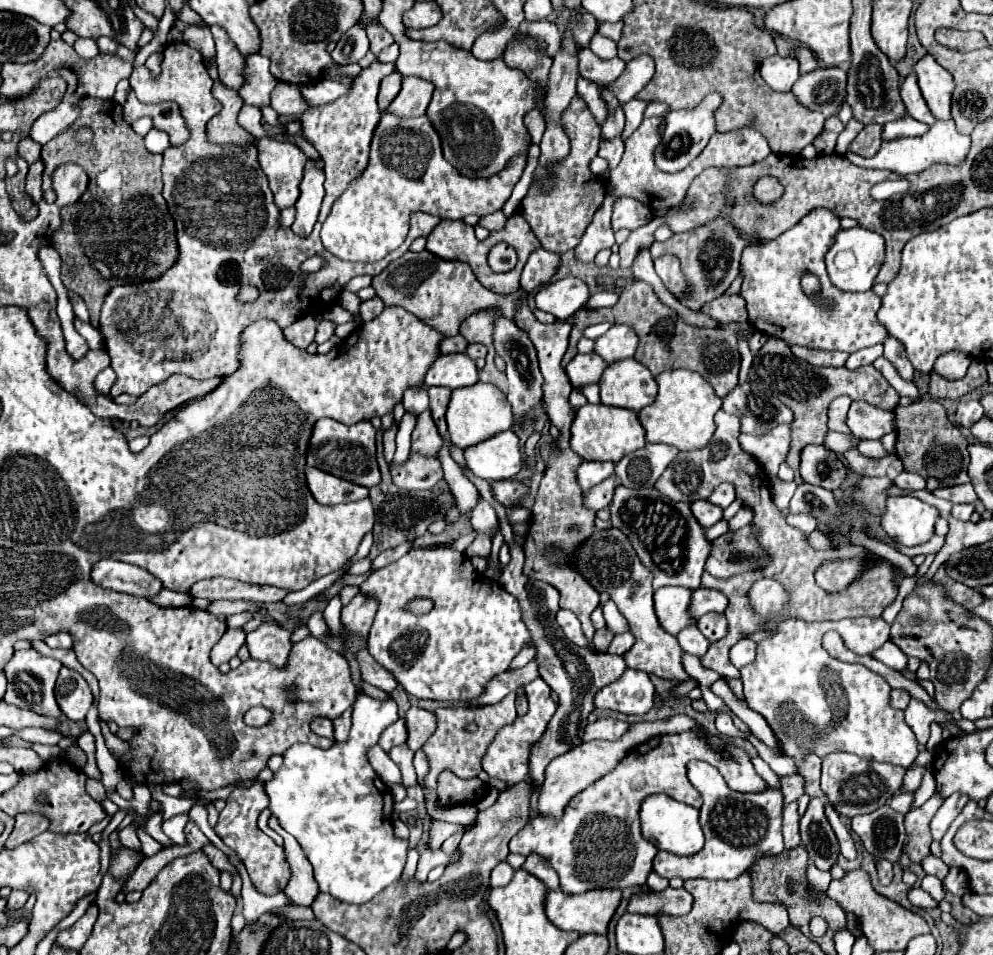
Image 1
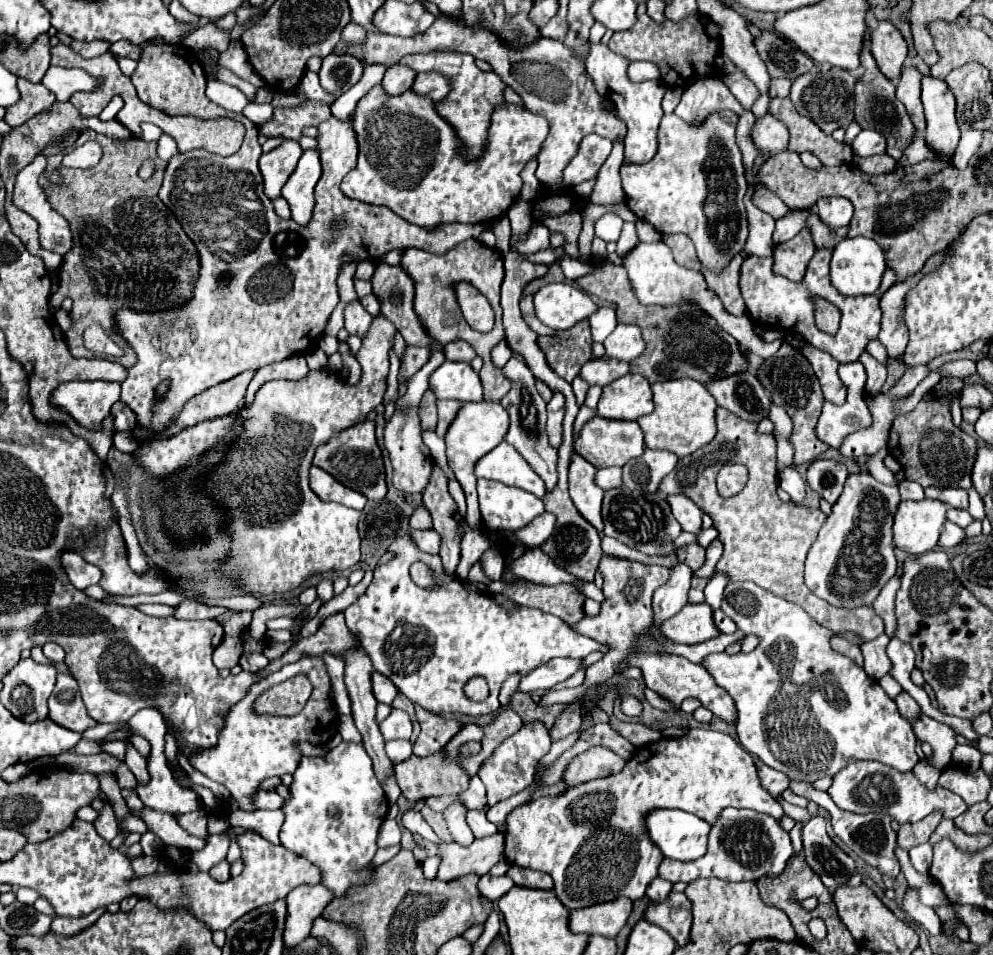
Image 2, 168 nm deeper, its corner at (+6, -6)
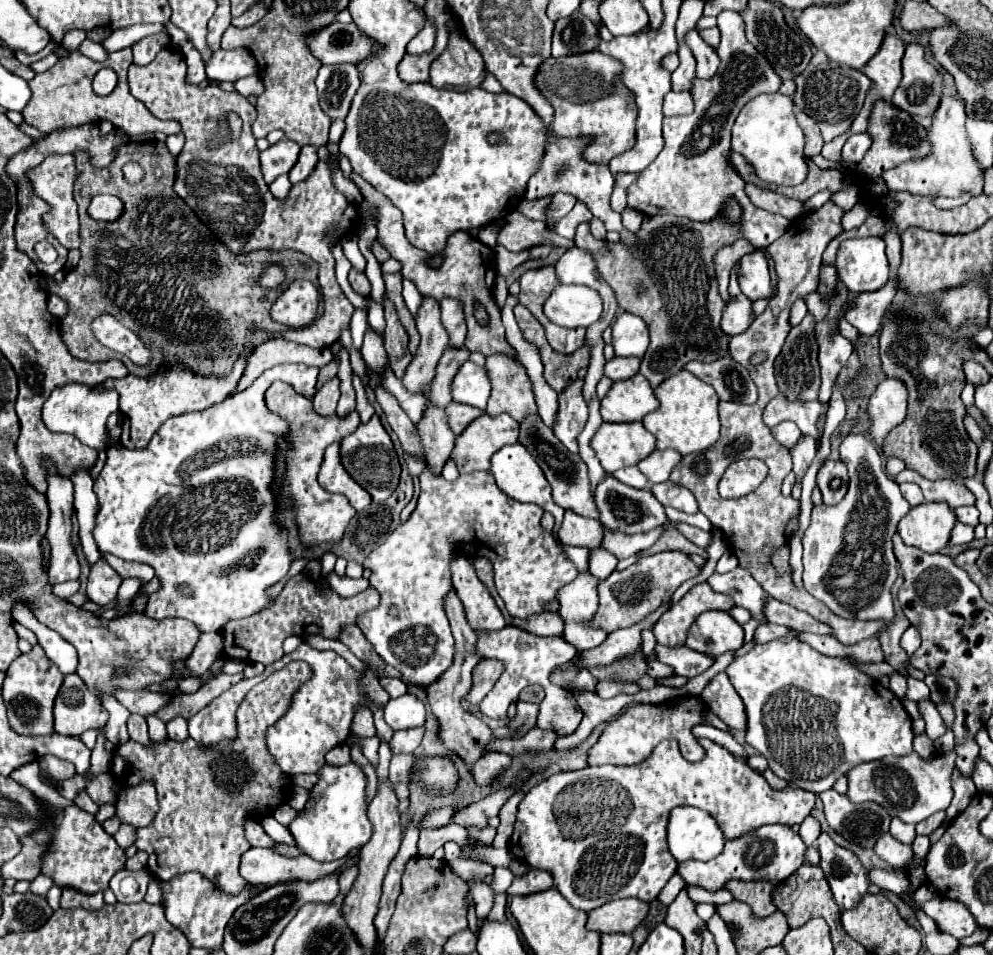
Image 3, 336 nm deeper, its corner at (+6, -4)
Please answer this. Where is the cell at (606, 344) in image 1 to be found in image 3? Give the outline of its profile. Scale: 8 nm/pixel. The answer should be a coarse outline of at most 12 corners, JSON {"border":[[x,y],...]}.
{"border":[[622,313],[612,325],[620,357],[642,357],[648,349],[646,323]]}

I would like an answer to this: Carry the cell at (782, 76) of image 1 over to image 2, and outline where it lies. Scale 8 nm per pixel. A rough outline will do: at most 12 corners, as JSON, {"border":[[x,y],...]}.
{"border":[[772,79],[770,97],[788,97],[788,79]]}

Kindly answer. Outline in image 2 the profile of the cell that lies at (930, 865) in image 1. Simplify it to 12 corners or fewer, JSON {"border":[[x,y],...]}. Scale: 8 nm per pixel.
{"border":[[932,843],[910,849],[910,861],[918,873],[928,875]]}

